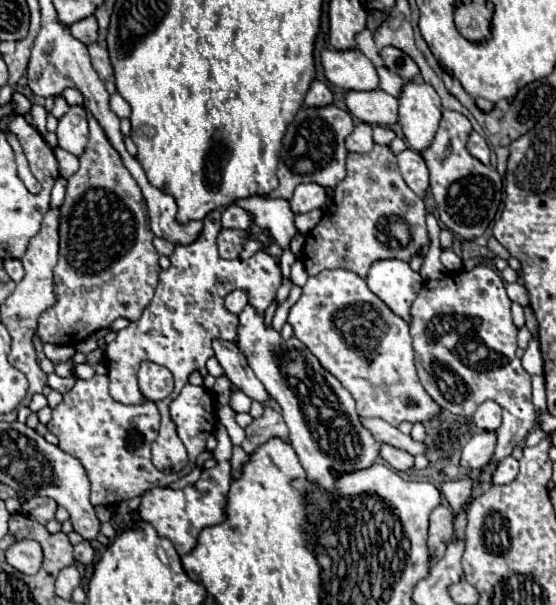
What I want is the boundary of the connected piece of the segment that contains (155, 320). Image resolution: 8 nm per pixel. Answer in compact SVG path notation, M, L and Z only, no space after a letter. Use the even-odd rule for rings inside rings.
M213 210L203 218L203 230L191 244L177 246L171 256L171 266L161 270L159 284L155 288L155 296L149 306L143 310L137 322L131 322L127 328L119 330L117 338L107 344L107 368L109 368L109 392L121 404L143 404L145 396L139 390L137 372L141 362L155 362L173 372L175 390L161 402L157 408L161 415L159 436L151 446L153 464L157 470L171 474L181 472L187 464L187 452L183 442L177 438L175 424L169 416L169 402L177 398L181 388L187 384L187 376L193 370L199 370L203 376L207 374L205 362L213 356L211 340L223 338L229 342L237 342L237 316L229 314L223 306L223 298L235 288L249 290L249 302L263 312L269 302L275 298L275 292L281 284L281 270L277 258L267 252L257 252L247 260L227 262L217 254L217 234L221 230L221 212Z

